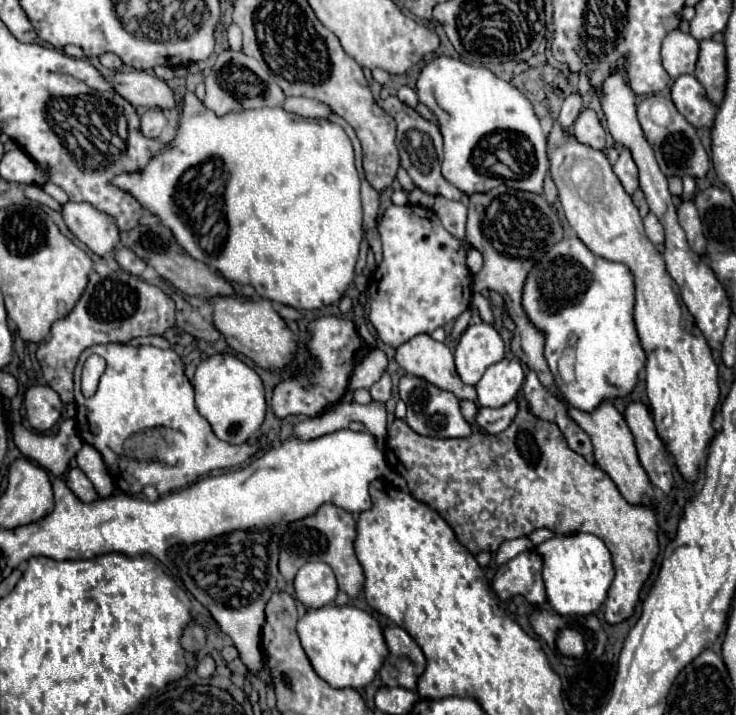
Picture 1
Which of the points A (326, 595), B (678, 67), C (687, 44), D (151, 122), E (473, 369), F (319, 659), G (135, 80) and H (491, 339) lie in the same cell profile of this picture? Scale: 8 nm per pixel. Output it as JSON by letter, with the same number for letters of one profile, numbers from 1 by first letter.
{"A":1,"B":2,"C":2,"D":3,"E":4,"F":5,"G":6,"H":4}

